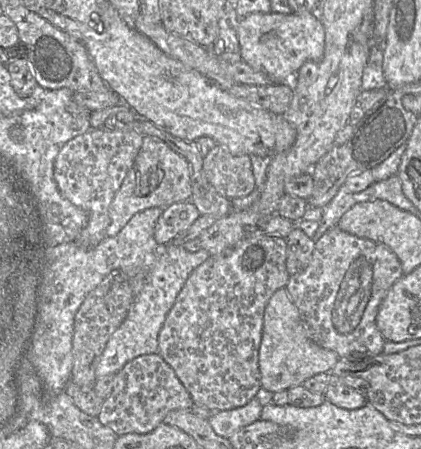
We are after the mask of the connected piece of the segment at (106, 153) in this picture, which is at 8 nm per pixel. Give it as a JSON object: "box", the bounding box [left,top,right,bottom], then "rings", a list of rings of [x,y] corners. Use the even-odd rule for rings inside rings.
{"box":[54,128,144,249],"rings":[[[91,128],[69,140],[59,152],[54,164],[54,177],[59,190],[88,215],[87,225],[73,241],[80,247],[92,249],[107,237],[110,205],[134,164],[144,136],[134,131]]]}

